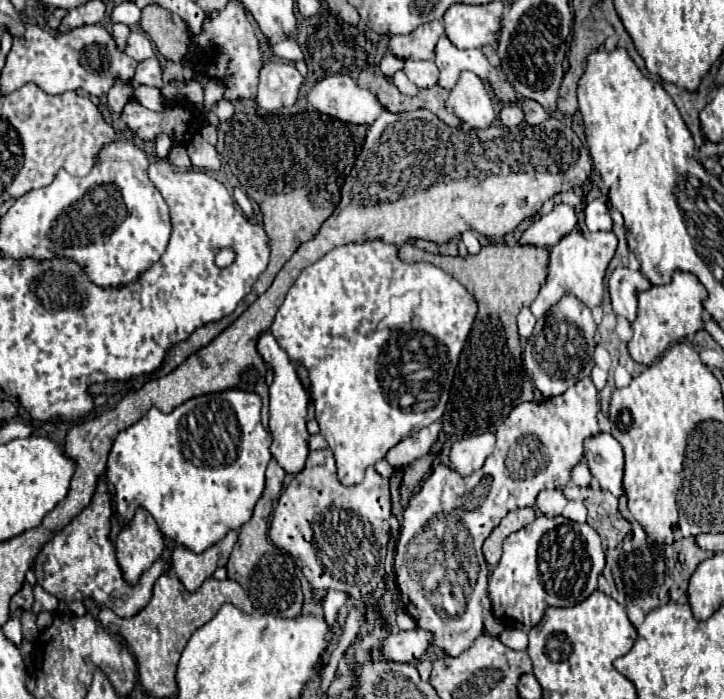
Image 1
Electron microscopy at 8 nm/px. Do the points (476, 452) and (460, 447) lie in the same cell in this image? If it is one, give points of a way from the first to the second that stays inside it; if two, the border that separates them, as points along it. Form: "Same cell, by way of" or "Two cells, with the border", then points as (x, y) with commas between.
Same cell, by way of (472, 449)

